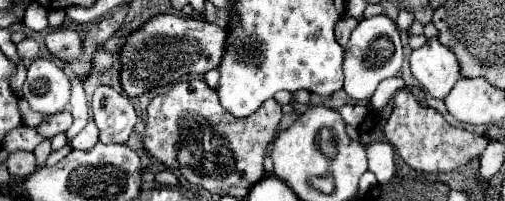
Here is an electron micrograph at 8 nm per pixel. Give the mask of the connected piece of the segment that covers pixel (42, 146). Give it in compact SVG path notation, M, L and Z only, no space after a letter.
M43 139L37 147L35 147L35 157L37 157L37 161L39 161L39 167L43 167L45 165L45 159L47 159L47 155L51 153L51 139Z

